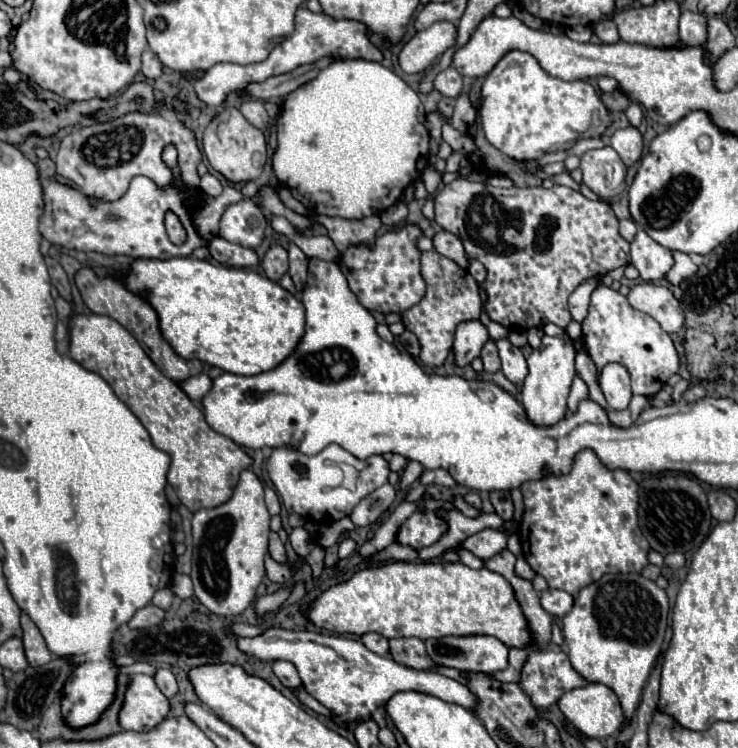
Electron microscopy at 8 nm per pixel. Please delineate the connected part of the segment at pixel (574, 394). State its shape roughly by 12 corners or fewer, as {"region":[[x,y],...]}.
{"region":[[573,379],[569,393],[569,411],[589,397],[587,383]]}

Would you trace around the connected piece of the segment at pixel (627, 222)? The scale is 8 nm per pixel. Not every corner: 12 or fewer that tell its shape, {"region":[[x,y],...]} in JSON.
{"region":[[631,219],[621,221],[621,237],[633,241],[637,227]]}

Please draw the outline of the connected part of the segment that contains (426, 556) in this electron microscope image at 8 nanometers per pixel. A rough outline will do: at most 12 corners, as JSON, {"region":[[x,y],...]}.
{"region":[[437,509],[447,531],[418,551],[422,561],[441,557],[485,527],[503,527],[497,515],[465,517],[459,509]]}

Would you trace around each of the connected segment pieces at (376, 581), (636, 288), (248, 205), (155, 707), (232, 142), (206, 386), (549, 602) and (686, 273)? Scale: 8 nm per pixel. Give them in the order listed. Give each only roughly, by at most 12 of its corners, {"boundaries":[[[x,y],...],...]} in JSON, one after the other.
{"boundaries":[[[393,561],[301,607],[339,635],[523,647],[501,575]],[[653,283],[631,287],[631,307],[651,315],[667,333],[685,323],[679,301]],[[253,199],[223,213],[219,235],[255,249],[267,221]],[[131,675],[119,725],[149,731],[169,713],[149,675]],[[235,107],[203,131],[211,167],[233,183],[255,181],[265,135]],[[207,373],[189,377],[181,389],[193,403],[201,399],[213,387]],[[559,589],[541,593],[541,607],[553,617],[571,611],[573,597]],[[675,251],[675,265],[667,273],[673,285],[697,271],[689,255]]]}

